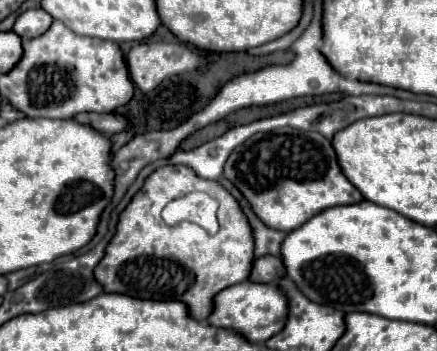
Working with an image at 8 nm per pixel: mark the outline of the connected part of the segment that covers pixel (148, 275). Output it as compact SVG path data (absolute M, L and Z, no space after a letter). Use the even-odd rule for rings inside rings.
M166 165L156 169L144 183L144 187L134 195L130 205L122 211L118 229L110 245L106 247L104 259L96 265L94 277L98 283L102 283L104 291L108 293L126 293L132 297L142 299L154 299L154 301L184 301L190 309L190 315L198 321L206 321L208 315L214 309L214 297L222 289L242 283L250 277L254 261L254 235L252 227L248 223L248 217L244 215L240 203L218 183L218 181L204 181L202 177L196 177L192 169L186 165ZM192 191L204 191L218 199L220 203L220 231L216 235L208 235L202 227L180 223L178 227L170 227L160 217L162 209L178 197L184 197Z

